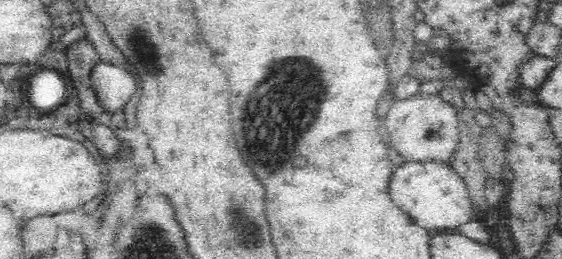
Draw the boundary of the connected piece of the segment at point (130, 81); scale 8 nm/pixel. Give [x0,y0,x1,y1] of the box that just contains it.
[90,61,137,115]

